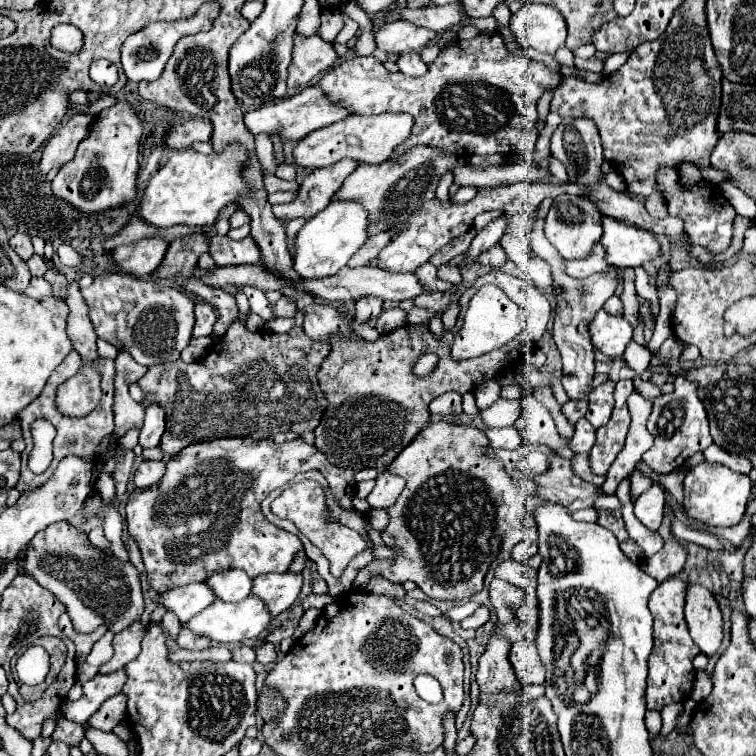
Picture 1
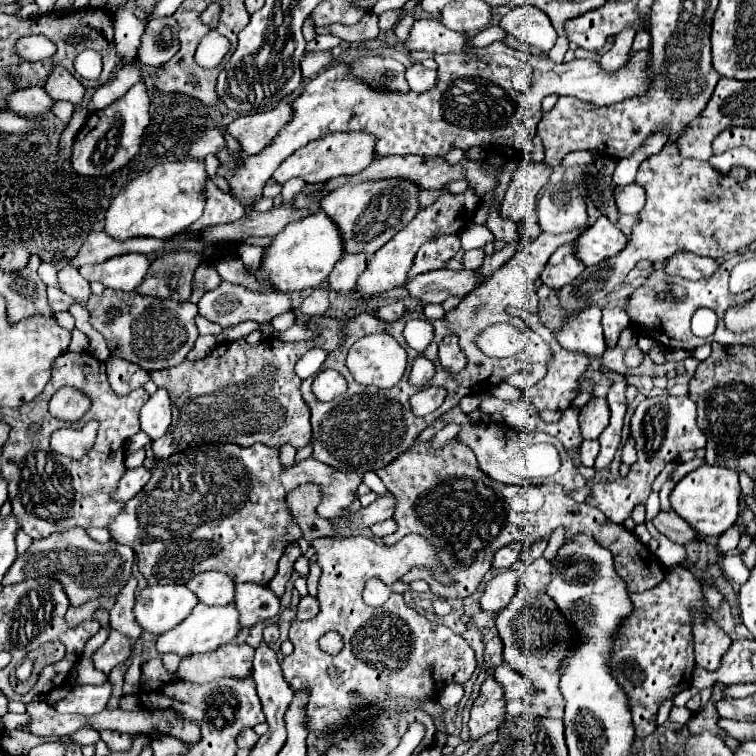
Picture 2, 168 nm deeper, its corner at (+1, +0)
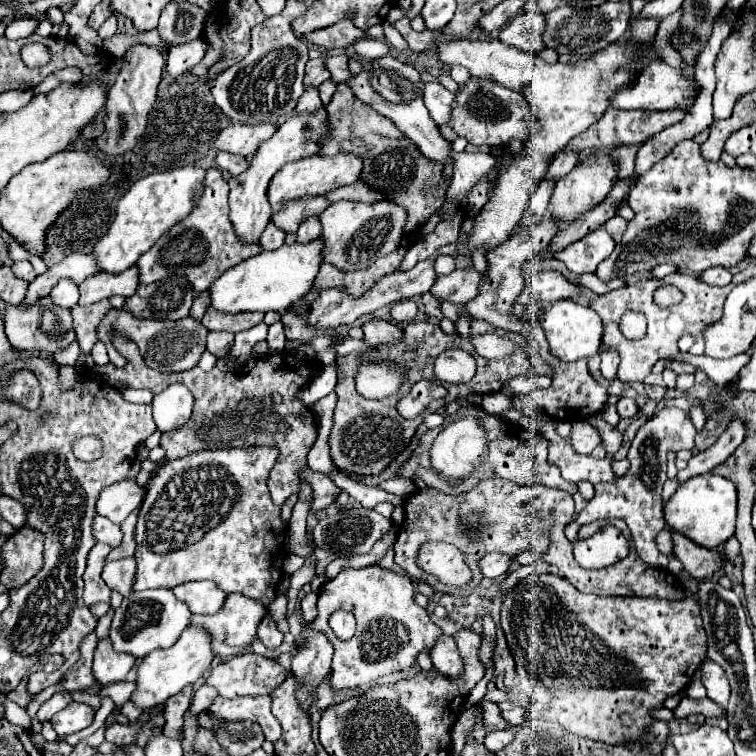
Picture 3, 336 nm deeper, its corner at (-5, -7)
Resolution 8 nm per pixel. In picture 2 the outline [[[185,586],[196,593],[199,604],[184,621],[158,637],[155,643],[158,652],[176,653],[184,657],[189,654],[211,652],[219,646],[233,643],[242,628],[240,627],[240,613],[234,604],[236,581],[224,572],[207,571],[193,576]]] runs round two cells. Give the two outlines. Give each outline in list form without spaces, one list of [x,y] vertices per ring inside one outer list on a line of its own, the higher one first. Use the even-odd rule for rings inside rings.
[[[202,572],[186,583],[198,596],[199,603],[207,606],[223,606],[233,604],[236,594],[236,581],[224,572]]]
[[[199,603],[184,621],[158,637],[155,643],[156,649],[159,653],[176,653],[180,657],[211,652],[219,646],[225,646],[235,641],[242,628],[239,617],[240,613],[234,603],[223,606],[207,606]]]

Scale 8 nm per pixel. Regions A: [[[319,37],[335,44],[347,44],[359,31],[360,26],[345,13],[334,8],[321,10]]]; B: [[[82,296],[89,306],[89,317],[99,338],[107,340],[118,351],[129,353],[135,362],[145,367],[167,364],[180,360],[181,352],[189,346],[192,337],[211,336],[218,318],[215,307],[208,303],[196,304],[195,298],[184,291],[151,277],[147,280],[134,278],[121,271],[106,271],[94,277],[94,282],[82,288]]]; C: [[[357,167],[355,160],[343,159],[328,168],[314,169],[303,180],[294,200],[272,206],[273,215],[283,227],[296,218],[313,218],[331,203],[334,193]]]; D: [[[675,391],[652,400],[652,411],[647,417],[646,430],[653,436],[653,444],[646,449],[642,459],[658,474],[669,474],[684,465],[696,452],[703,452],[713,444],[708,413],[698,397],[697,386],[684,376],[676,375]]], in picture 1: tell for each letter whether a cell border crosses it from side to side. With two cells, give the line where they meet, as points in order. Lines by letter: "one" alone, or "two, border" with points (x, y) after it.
A: two, border (341, 14), (344, 26), (333, 38), (333, 42)
B: two, border (196, 304), (193, 307), (195, 318), (192, 330), (193, 336)
C: one
D: one

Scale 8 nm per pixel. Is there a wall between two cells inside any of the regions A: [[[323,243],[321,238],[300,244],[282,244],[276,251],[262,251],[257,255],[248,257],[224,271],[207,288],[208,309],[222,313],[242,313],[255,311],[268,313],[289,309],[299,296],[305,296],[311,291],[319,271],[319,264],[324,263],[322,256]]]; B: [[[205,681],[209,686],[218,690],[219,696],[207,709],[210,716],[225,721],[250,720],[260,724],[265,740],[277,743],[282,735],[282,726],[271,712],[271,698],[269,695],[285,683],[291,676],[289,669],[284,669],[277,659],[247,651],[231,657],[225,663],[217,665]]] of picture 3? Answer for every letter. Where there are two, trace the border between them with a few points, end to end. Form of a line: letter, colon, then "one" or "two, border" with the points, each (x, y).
A: one
B: two, border (219, 696), (228, 698), (243, 694), (266, 694), (268, 696)

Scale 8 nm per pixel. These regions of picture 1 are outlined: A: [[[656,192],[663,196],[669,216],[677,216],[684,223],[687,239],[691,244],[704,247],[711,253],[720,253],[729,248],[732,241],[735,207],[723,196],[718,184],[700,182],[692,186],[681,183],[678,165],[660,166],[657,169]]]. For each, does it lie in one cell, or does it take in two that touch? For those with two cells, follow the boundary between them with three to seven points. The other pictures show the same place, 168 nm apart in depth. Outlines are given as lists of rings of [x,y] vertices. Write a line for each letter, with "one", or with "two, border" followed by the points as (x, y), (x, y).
A: one

